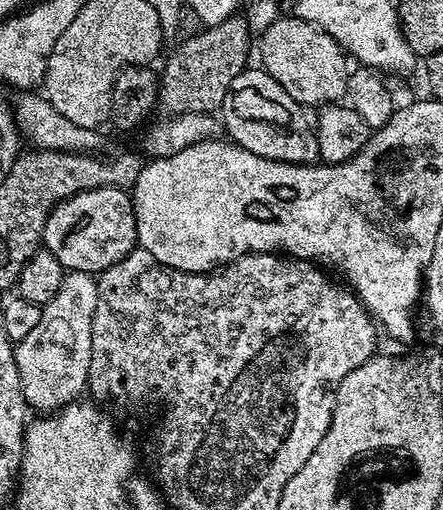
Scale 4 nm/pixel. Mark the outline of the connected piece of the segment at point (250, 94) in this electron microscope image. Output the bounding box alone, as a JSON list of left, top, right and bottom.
[219,67,319,165]

